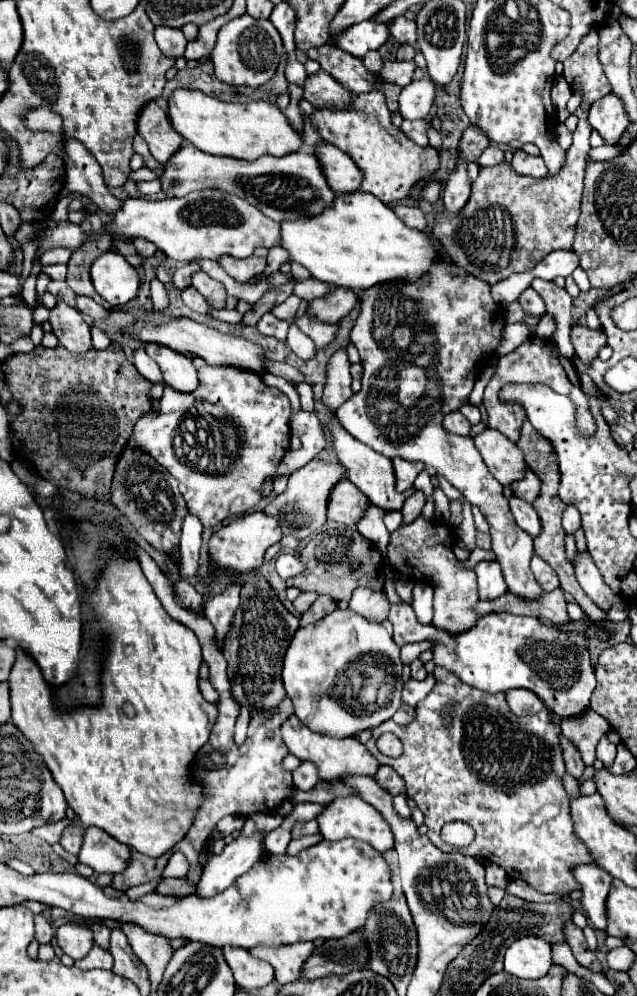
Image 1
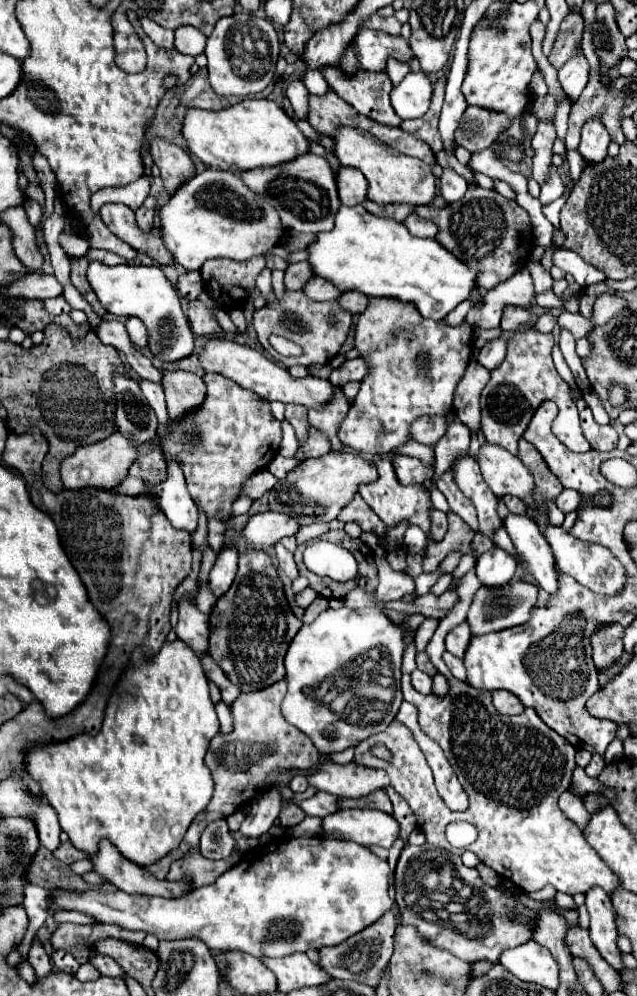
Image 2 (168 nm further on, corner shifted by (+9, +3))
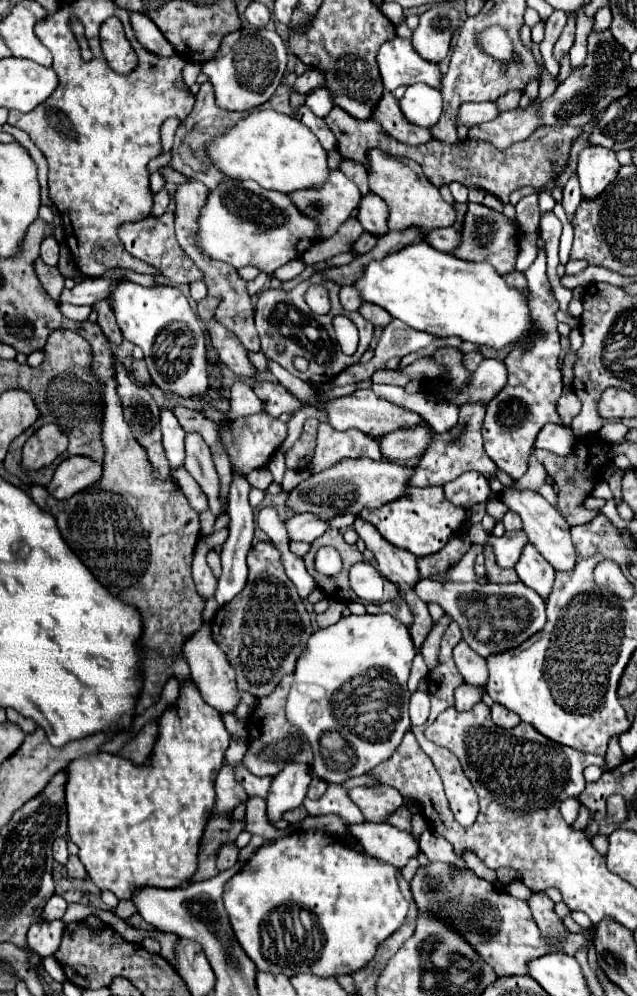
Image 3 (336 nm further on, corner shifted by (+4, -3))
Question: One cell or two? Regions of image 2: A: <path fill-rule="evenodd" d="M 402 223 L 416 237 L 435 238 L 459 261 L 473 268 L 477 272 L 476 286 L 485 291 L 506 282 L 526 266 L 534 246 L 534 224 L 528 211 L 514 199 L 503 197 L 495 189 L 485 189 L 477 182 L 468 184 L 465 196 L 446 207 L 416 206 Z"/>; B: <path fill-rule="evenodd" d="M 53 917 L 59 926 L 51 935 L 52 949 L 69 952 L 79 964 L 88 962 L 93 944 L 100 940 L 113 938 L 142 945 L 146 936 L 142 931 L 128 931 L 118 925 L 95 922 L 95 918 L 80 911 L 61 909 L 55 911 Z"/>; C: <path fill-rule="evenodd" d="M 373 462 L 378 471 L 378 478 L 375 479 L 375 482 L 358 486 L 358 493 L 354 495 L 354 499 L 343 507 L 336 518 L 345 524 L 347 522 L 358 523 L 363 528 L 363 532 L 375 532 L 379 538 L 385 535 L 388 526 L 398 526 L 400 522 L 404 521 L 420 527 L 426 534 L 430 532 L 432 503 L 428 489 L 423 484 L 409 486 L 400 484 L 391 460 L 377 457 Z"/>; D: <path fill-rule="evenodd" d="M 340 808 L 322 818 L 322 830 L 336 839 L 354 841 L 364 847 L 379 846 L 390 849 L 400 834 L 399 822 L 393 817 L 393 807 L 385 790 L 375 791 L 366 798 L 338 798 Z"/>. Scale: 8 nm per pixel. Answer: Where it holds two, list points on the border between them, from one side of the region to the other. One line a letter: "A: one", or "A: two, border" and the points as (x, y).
A: two, border (414, 213), (427, 218), (436, 226), (437, 229), (434, 237)
B: two, border (95, 922), (81, 924), (63, 921), (58, 924)
C: two, border (358, 493), (363, 501), (387, 526)
D: two, border (340, 809), (346, 807), (371, 808), (392, 814)

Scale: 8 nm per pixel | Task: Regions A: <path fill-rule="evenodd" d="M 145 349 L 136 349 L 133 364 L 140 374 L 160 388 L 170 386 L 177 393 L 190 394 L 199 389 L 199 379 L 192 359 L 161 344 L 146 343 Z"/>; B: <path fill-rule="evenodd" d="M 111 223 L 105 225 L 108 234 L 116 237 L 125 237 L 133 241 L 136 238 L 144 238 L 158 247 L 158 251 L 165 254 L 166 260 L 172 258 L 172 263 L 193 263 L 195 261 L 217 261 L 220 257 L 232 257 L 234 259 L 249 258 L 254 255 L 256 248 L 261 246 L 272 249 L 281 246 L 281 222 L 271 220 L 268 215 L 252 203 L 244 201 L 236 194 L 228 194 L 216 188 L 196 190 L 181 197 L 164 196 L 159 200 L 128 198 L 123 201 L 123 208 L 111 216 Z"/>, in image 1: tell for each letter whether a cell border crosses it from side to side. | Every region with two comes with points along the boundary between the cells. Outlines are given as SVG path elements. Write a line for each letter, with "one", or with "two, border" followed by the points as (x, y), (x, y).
A: two, border (145, 349), (145, 353), (157, 365), (163, 380), (167, 384)
B: one

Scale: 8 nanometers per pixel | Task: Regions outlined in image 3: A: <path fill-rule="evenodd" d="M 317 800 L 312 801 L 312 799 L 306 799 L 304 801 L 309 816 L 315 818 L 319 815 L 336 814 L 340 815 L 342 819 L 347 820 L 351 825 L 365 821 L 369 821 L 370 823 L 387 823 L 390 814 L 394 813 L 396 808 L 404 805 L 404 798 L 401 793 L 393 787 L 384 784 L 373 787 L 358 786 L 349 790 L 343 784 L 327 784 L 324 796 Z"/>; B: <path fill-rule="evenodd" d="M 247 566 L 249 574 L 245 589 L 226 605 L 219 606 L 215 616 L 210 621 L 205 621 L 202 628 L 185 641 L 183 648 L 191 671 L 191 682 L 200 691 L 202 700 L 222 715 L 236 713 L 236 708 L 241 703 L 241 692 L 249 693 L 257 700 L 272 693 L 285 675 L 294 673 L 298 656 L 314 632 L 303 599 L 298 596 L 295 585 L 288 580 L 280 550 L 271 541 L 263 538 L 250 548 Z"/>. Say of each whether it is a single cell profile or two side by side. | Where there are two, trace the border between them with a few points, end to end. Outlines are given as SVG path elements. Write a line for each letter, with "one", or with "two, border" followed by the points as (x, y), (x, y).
A: two, border (349, 790), (349, 798), (358, 807), (358, 810), (366, 820)
B: two, border (208, 621), (212, 640), (223, 652), (227, 661), (234, 669), (236, 686), (240, 692)

